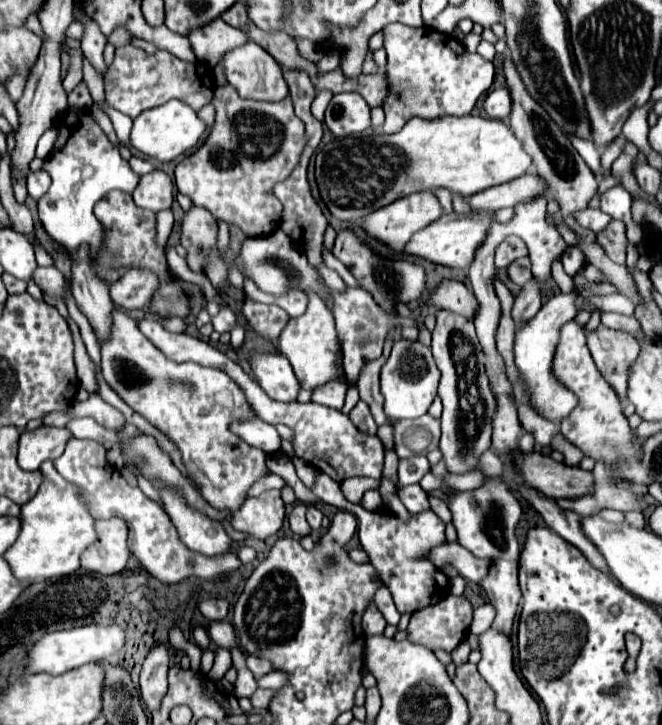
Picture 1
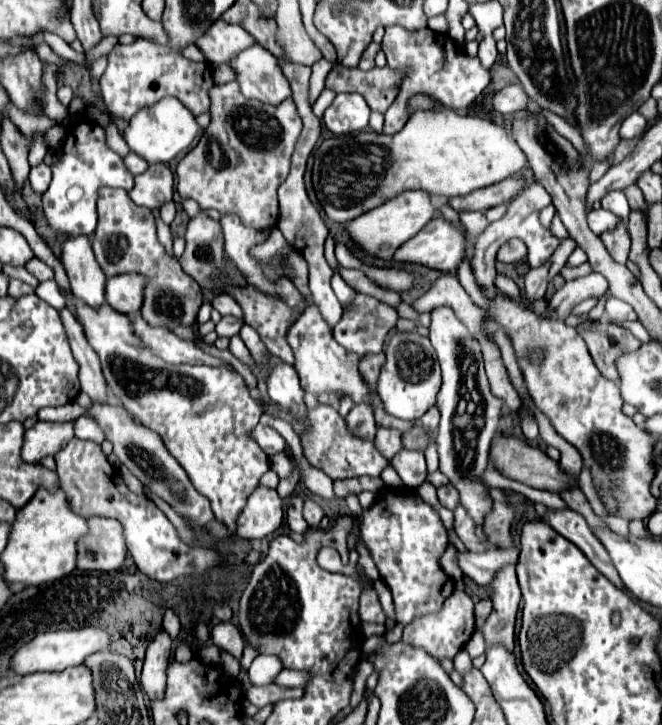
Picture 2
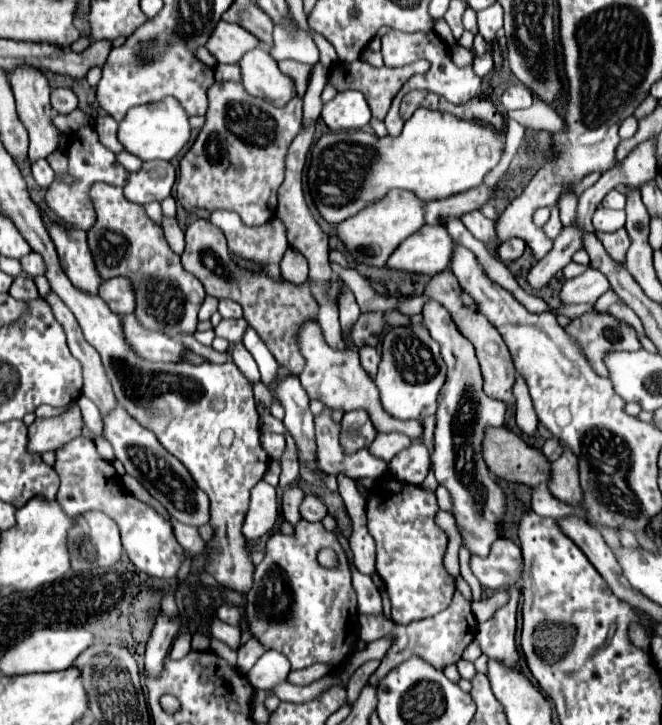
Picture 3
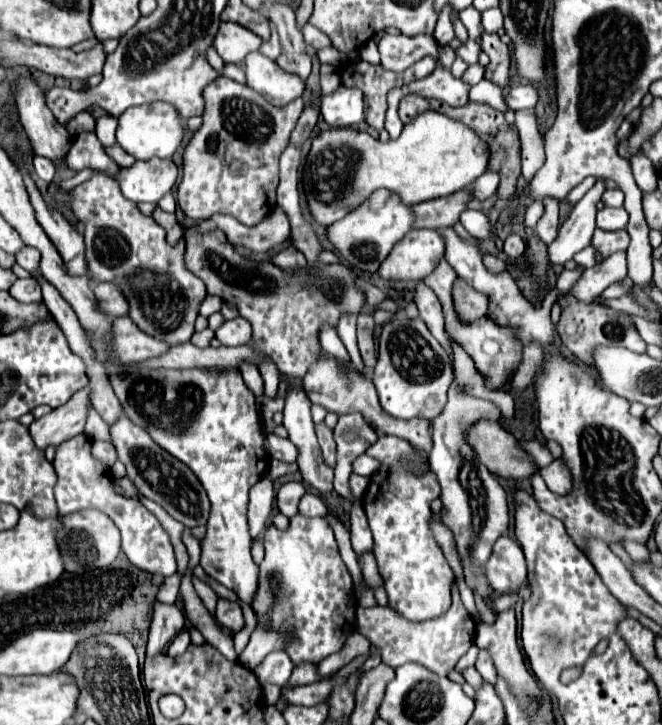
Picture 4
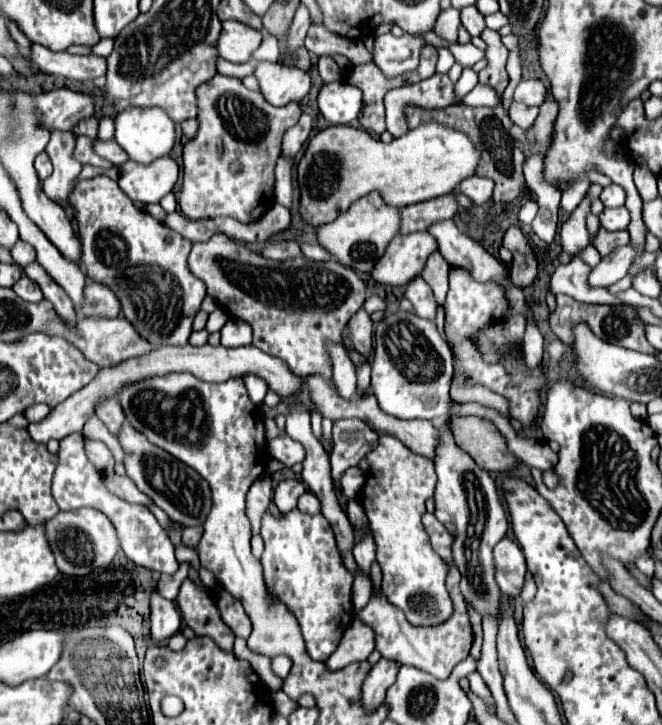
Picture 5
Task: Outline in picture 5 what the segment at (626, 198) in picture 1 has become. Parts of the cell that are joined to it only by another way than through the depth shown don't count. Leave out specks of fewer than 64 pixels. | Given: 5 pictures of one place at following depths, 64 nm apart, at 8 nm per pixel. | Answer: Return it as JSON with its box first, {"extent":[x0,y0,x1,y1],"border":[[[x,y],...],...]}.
{"extent":[600,184,626,208],"border":[[[610,184],[610,186],[606,186],[606,188],[602,190],[600,200],[602,200],[602,204],[604,204],[606,208],[618,208],[618,206],[624,206],[624,202],[626,202],[626,192],[624,192],[624,188],[618,188],[616,184]]]}

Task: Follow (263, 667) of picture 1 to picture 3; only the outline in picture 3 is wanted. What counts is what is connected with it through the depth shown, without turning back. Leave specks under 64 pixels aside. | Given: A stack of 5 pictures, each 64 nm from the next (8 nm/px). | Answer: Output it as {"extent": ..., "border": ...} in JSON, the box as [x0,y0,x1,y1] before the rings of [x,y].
{"extent":[248,650,290,690],"border":[[[268,650],[266,656],[262,656],[248,672],[248,678],[254,688],[268,690],[276,684],[282,684],[286,680],[286,672],[290,672],[290,662],[286,656],[282,656],[278,650]]]}

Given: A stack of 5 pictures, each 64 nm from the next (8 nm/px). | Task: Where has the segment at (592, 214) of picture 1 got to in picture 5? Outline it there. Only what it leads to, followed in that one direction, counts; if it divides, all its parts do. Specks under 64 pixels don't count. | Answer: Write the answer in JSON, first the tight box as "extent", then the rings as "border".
{"extent":[600,206,630,230],"border":[[[622,206],[622,208],[606,208],[600,214],[600,224],[606,230],[626,230],[630,222],[630,212]]]}

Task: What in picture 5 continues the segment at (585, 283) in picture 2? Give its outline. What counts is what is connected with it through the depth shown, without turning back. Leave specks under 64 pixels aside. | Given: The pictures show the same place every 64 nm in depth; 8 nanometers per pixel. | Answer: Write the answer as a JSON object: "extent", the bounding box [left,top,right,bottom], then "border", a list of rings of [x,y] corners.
{"extent":[590,244,638,286],"border":[[[626,244],[622,248],[616,248],[608,256],[602,258],[602,262],[590,272],[590,284],[592,286],[612,286],[614,282],[622,280],[628,274],[628,268],[638,254],[638,248],[634,244]]]}

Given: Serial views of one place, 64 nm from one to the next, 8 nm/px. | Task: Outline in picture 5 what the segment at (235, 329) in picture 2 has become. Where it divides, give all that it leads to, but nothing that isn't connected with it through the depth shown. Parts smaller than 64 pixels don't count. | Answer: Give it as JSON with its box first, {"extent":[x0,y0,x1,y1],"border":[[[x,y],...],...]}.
{"extent":[220,320,252,348],"border":[[[228,320],[220,332],[222,332],[222,346],[226,348],[252,344],[252,328],[242,320]]]}

